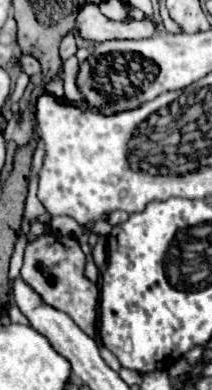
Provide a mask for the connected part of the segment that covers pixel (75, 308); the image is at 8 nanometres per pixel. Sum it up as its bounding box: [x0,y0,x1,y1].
[21,234,99,338]

